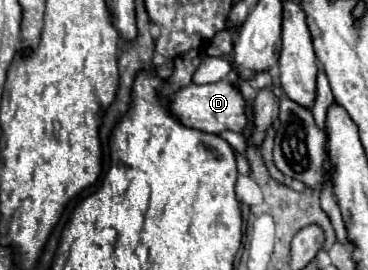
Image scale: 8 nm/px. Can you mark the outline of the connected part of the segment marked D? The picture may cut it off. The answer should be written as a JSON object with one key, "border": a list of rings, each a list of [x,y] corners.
{"border":[[[222,79],[216,83],[206,83],[206,85],[190,83],[188,87],[182,87],[180,91],[174,93],[174,97],[170,101],[170,111],[180,119],[182,125],[200,129],[206,133],[222,133],[226,129],[244,133],[250,127],[246,99],[242,97],[240,87],[228,79]]]}

